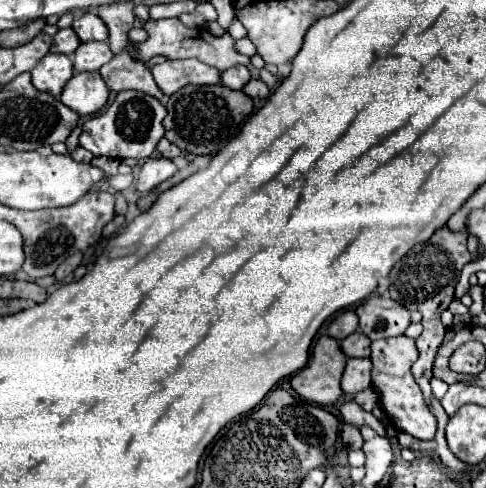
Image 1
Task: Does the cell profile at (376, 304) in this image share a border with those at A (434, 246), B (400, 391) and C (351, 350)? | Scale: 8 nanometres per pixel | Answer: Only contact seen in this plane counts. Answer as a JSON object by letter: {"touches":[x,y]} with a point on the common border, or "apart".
{"A":{"touches":[400,302]},"B":{"touches":[387,337]},"C":{"touches":[364,334]}}

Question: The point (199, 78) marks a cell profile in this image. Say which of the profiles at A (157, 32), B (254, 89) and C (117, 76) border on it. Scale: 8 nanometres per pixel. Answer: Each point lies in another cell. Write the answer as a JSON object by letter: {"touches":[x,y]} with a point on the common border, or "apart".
{"A":{"touches":[200,61]},"B":"apart","C":{"touches":[154,80]}}

